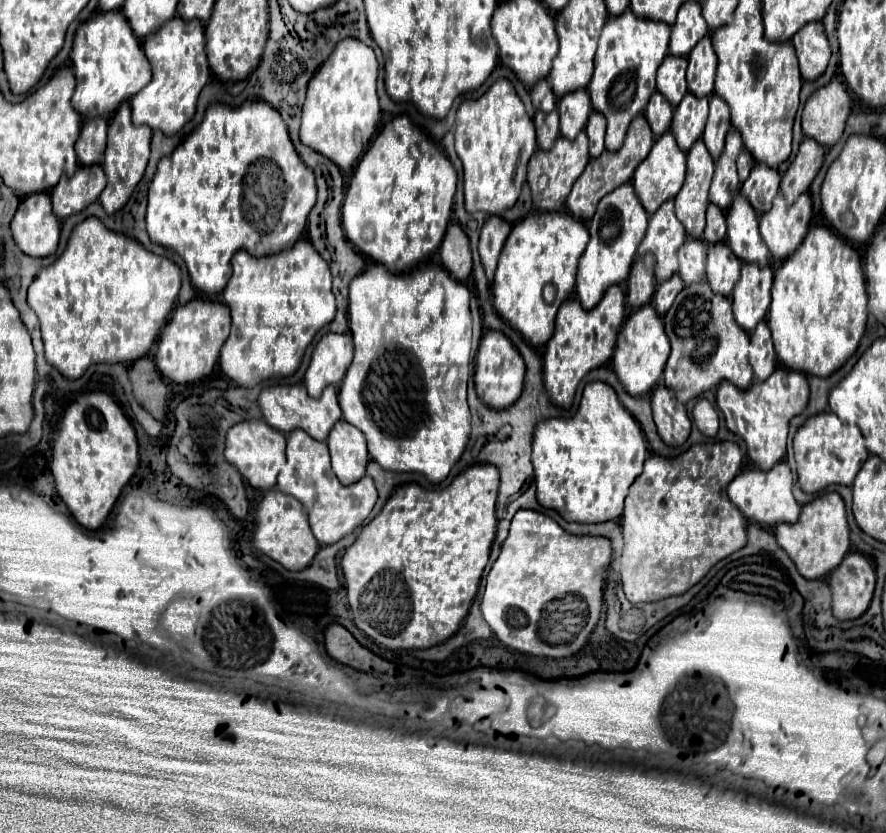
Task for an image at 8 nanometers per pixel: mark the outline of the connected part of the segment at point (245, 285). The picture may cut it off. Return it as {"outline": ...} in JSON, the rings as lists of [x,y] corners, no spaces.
{"outline":[[[301,239],[291,249],[261,259],[239,251],[231,259],[231,267],[233,275],[223,299],[231,309],[233,325],[221,349],[221,371],[239,387],[255,387],[269,377],[293,375],[315,333],[335,317],[329,265],[309,241]]]}

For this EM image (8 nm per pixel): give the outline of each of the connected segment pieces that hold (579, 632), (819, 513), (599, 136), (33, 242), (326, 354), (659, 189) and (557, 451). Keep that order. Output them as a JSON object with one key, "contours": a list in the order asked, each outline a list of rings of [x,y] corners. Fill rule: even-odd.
{"contours":[[[[517,511],[511,521],[509,537],[487,575],[487,585],[481,601],[483,619],[489,623],[495,637],[507,647],[537,655],[537,657],[569,657],[577,653],[591,631],[595,629],[603,605],[605,569],[613,557],[607,537],[573,537],[563,531],[551,517],[537,511]]],[[[827,493],[811,503],[803,505],[801,517],[795,525],[777,525],[775,537],[779,547],[791,557],[797,571],[813,581],[827,577],[847,555],[849,551],[849,527],[843,499],[837,493]]],[[[591,113],[589,123],[585,127],[585,133],[589,137],[589,155],[595,159],[603,153],[603,133],[605,133],[605,121],[603,117],[599,117],[599,113]]],[[[35,193],[25,197],[11,221],[17,247],[29,257],[49,257],[55,253],[61,235],[61,221],[51,213],[51,197]]],[[[327,333],[313,349],[309,369],[305,371],[305,387],[311,397],[319,397],[327,385],[339,385],[343,373],[351,365],[351,335]]],[[[671,131],[665,133],[665,137],[659,137],[655,141],[655,145],[651,147],[651,153],[647,155],[647,159],[643,161],[643,165],[639,165],[639,169],[635,171],[635,177],[633,177],[633,187],[645,207],[645,211],[649,215],[653,215],[661,203],[673,199],[681,185],[685,181],[685,153],[679,149],[675,137],[671,135]]],[[[603,381],[589,383],[583,391],[579,411],[571,419],[545,419],[533,433],[533,481],[537,487],[537,501],[545,509],[557,511],[567,523],[605,523],[617,521],[623,513],[623,501],[629,487],[641,475],[643,461],[649,457],[647,441],[639,423],[619,403],[613,387]]]]}

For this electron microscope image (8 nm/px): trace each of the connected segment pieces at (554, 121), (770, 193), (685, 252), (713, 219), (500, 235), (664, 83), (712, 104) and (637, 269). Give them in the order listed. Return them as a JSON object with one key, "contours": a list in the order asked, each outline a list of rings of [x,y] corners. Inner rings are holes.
{"contours":[[[[537,111],[535,127],[537,127],[539,149],[551,149],[555,139],[559,137],[559,113],[557,111],[551,111],[551,113]]],[[[755,165],[749,179],[741,185],[741,193],[749,199],[753,209],[761,215],[771,207],[773,197],[779,193],[781,175],[769,165]]],[[[687,237],[687,241],[679,249],[679,277],[683,279],[685,285],[693,285],[703,279],[705,259],[707,259],[705,241],[695,241],[693,237]]],[[[709,205],[707,209],[707,227],[705,227],[705,233],[703,233],[703,239],[707,243],[721,243],[725,241],[725,231],[727,231],[727,225],[725,225],[725,211],[719,209],[717,205]]],[[[489,217],[481,229],[479,255],[481,255],[481,263],[485,267],[485,275],[487,275],[489,283],[493,281],[497,257],[503,249],[503,241],[507,239],[509,233],[511,233],[511,225],[507,221],[503,221],[501,217]]],[[[667,55],[657,71],[657,91],[669,101],[671,107],[677,107],[687,93],[685,69],[687,69],[685,57]]],[[[711,95],[709,97],[709,119],[703,131],[703,141],[713,159],[719,159],[719,155],[723,153],[725,135],[729,129],[731,129],[731,117],[729,117],[727,103],[721,97]]],[[[637,259],[627,279],[627,305],[631,309],[639,309],[651,303],[653,293],[655,293],[655,277],[651,277],[651,271],[645,269],[645,263]]]]}

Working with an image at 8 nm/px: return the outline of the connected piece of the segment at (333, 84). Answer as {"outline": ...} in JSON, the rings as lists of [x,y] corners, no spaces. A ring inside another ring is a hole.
{"outline":[[[349,37],[347,41],[339,41],[335,53],[331,53],[319,73],[309,81],[301,117],[301,141],[329,161],[335,161],[341,171],[355,167],[377,131],[381,119],[377,73],[379,65],[373,49]]]}

